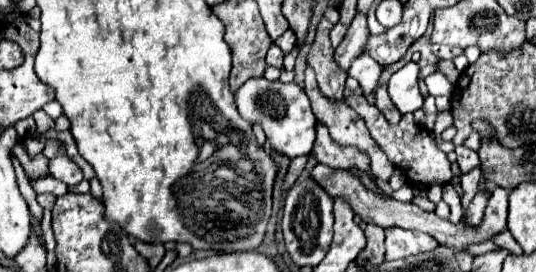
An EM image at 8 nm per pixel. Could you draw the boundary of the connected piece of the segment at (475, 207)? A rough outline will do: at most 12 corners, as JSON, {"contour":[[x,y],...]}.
{"contour":[[478,192],[464,212],[470,226],[482,220],[488,194]]}

